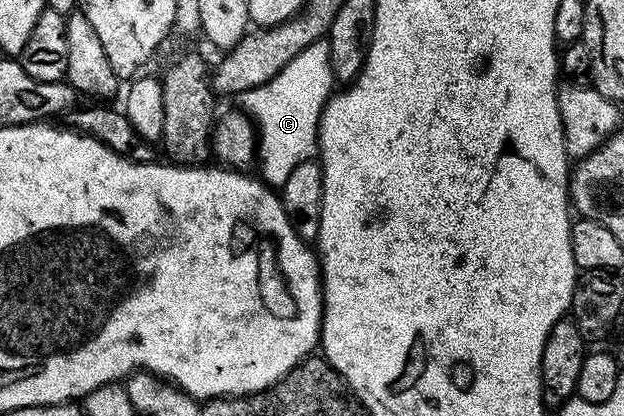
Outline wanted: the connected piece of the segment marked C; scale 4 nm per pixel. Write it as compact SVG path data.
M312 46L293 57L271 80L239 96L240 107L252 116L260 136L263 170L259 174L266 185L280 188L296 165L316 157L318 120L334 86L328 53L322 47Z

